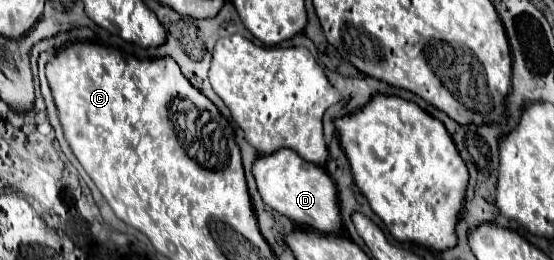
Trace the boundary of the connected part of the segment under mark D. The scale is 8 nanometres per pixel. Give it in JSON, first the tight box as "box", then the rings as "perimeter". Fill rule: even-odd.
{"box":[253,149,343,235],"perimeter":[[[279,149],[271,155],[257,157],[253,163],[253,177],[263,201],[273,211],[325,235],[337,235],[343,231],[341,211],[337,209],[337,187],[333,185],[333,179],[325,173],[325,169],[301,159],[293,149]]]}

